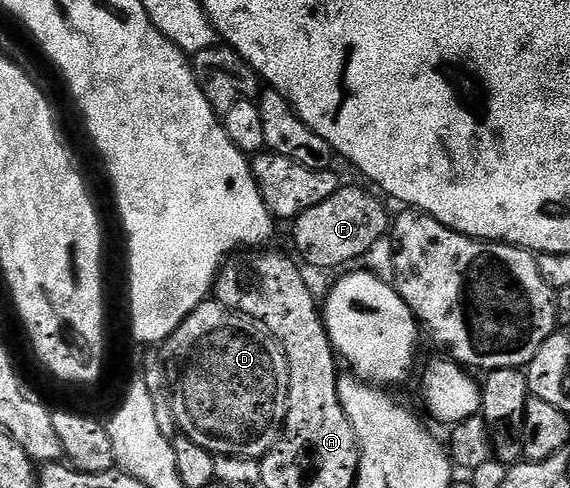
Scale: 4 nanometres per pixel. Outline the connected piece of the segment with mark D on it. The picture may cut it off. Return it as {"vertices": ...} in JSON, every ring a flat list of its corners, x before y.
{"vertices":[[206,300,201,305,196,306,183,320,183,324,179,324,177,331,163,343,163,355,166,363,177,362,178,368,181,369,178,374,175,374,172,393,174,419,177,421,178,431,184,437,195,440,195,444,199,444,199,448,207,448,207,452,211,452,215,456,235,454,243,458,256,458,258,460,277,443,278,438,281,437,281,428,285,425,285,417,289,407,289,361,283,348,260,322,256,322,251,316,240,314,237,310,227,308,221,302]]}

